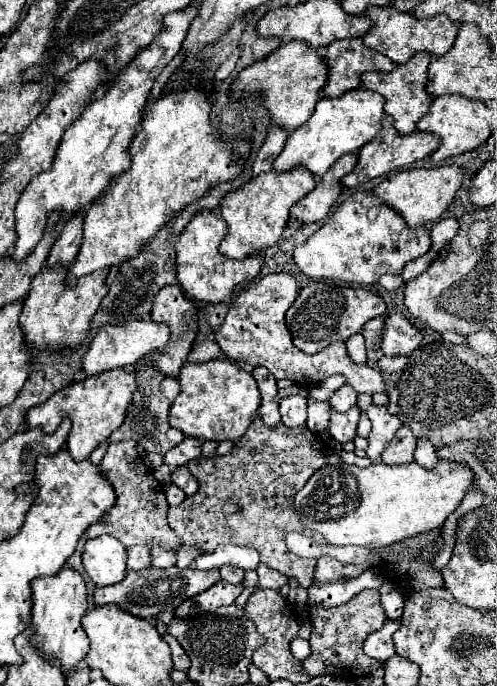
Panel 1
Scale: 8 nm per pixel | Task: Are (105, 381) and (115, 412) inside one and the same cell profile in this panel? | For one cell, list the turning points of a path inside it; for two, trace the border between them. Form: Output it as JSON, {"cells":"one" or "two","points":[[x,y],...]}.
{"cells":"one","points":[[116,396],[111,413]]}

